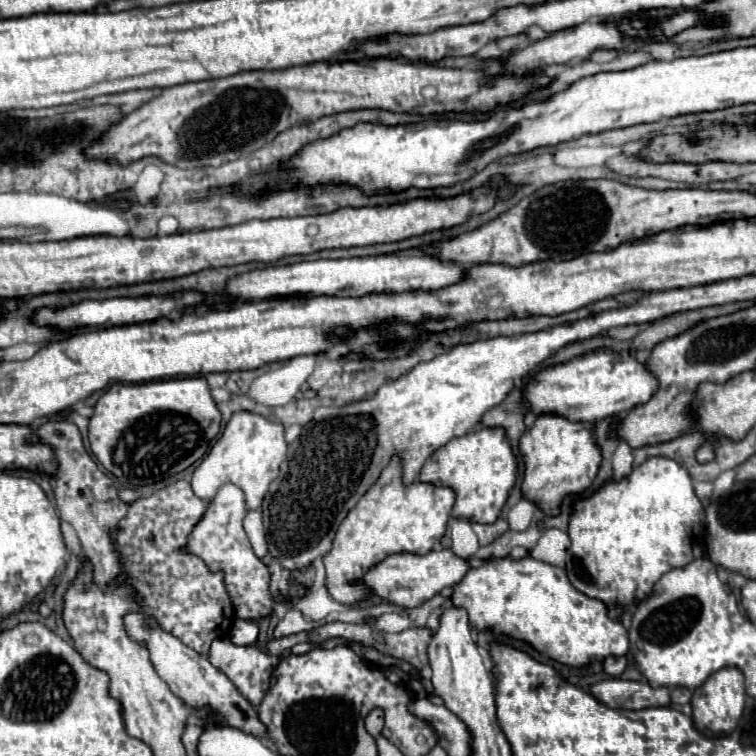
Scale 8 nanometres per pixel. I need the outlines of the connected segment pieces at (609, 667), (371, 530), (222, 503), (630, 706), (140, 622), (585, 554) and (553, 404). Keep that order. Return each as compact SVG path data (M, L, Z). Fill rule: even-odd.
M609 656L603 662L603 666L605 666L605 672L609 676L621 676L623 670L625 670L625 666L627 666L627 658L625 656Z
M399 454L391 458L379 480L365 492L359 504L347 514L339 526L333 548L325 554L327 568L327 590L341 604L355 604L367 598L367 588L357 588L351 582L361 578L373 564L385 556L397 552L425 554L439 548L445 534L451 508L455 504L455 490L449 486L437 486L427 482L403 482L403 464ZM341 538L341 540L339 540Z
M233 484L221 486L217 496L207 502L205 514L199 518L197 526L191 530L187 538L187 544L181 550L199 556L209 566L209 570L223 572L225 588L233 598L237 618L261 620L273 614L275 596L271 592L271 572L263 564L263 560L255 556L251 542L243 530L245 514L247 514L245 492Z
M603 680L591 688L591 694L603 702L605 706L625 708L625 710L639 710L651 706L669 706L671 696L669 688L651 688L647 680Z
M131 610L129 614L125 614L125 630L133 640L141 642L149 650L149 660L151 660L155 672L169 684L173 694L179 696L185 704L189 704L191 708L201 708L207 704L217 712L217 718L221 722L225 722L233 728L239 728L247 734L253 734L253 736L267 734L265 726L257 718L255 708L239 694L235 684L229 682L229 678L223 672L213 668L209 664L207 656L197 654L193 648L185 646L179 638L165 632L153 616L145 614L143 610Z
M649 458L641 466L633 468L633 472L629 476L625 476L621 480L609 478L595 494L591 494L587 498L581 498L581 500L575 500L573 502L573 512L571 512L571 518L569 518L569 538L571 538L571 546L569 546L569 562L565 564L565 570L567 570L567 576L569 576L571 584L577 590L581 590L583 594L587 594L589 598L603 600L609 606L609 616L619 618L631 604L635 604L635 602L643 600L645 596L649 596L649 592L653 590L653 584L665 572L669 572L673 568L687 566L689 562L703 556L703 552L705 552L705 510L703 510L703 504L701 504L701 500L697 498L697 494L693 490L693 482L691 482L689 472L685 468L681 468L671 458Z
M599 348L565 364L543 368L525 386L525 402L537 414L555 412L569 420L595 422L609 416L623 416L635 406L649 402L649 398L657 392L657 386L659 382L649 372L647 364L639 362L631 352Z

